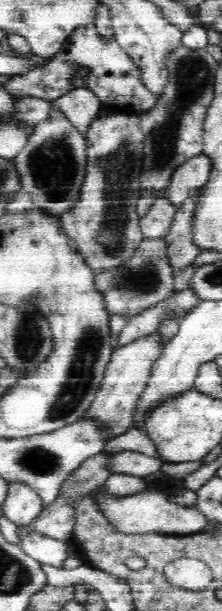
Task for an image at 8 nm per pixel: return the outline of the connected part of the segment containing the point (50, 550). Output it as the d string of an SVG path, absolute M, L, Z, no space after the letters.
M29 531L19 545L25 554L32 556L40 563L63 568L63 561L68 557L69 544L66 541L49 538L43 533Z

